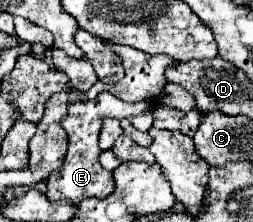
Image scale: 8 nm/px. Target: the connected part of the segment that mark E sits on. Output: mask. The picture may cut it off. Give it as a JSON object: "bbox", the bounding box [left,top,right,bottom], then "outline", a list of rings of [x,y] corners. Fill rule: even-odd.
{"bbox":[47,92,153,204],"outline":[[[101,92],[95,100],[77,100],[69,104],[69,112],[67,116],[61,120],[63,128],[67,130],[69,136],[69,150],[67,150],[67,158],[61,164],[61,168],[57,168],[49,180],[47,180],[47,198],[49,200],[69,200],[73,204],[79,204],[85,198],[103,198],[109,196],[115,188],[113,184],[113,172],[105,170],[99,164],[99,128],[105,116],[111,118],[127,118],[137,130],[149,130],[153,124],[153,104],[151,102],[123,102],[117,96],[109,94],[109,92]]]}

